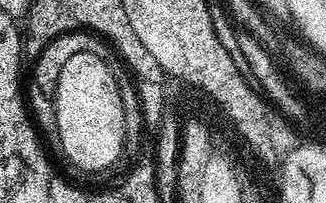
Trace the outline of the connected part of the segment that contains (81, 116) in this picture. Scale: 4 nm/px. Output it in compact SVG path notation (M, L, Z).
M79 52L70 57L59 73L55 96L57 112L56 142L61 142L61 151L81 171L105 171L116 159L122 158L124 149L124 109L126 100L121 100L121 87L113 76L106 60L95 53Z

